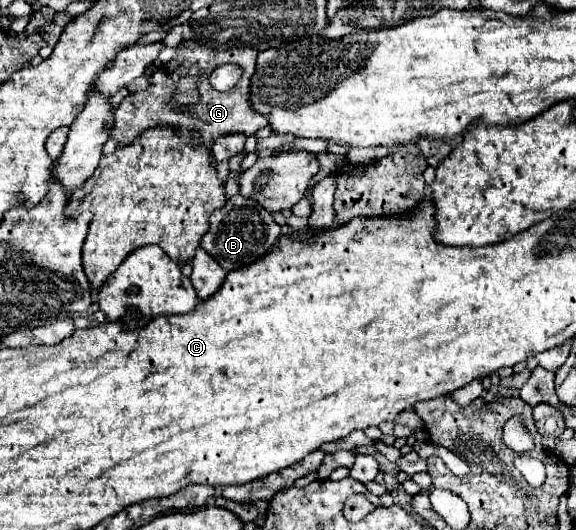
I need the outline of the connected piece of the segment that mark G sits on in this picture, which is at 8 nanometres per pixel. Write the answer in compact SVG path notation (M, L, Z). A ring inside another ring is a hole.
M183 42L183 50L165 66L157 68L157 72L151 76L151 84L143 92L135 92L123 98L115 112L115 126L111 134L121 142L121 146L129 144L135 136L139 136L143 130L155 126L155 124L171 124L181 132L195 130L195 142L201 142L209 146L217 136L223 134L233 134L233 132L243 132L243 134L255 134L257 130L267 126L267 118L263 114L255 114L251 110L251 102L247 102L247 94L251 94L251 76L255 74L255 62L257 62L257 50L255 48L231 48L225 52L205 48L197 42ZM221 64L239 64L245 72L239 80L239 84L229 90L229 92L217 92L211 82L209 74L213 68ZM195 76L197 78L197 92L199 92L199 102L193 106L177 106L173 104L173 92L177 88L177 82L181 78Z

